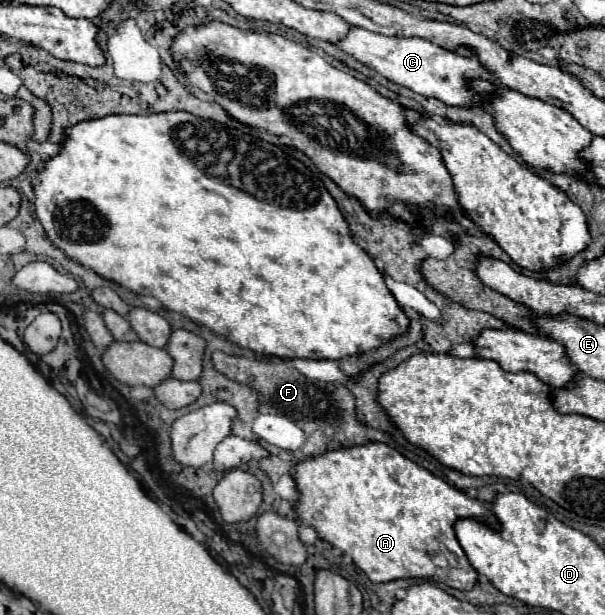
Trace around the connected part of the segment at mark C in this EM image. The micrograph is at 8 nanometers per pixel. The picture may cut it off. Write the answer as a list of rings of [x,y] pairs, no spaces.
[[[352,26],[346,38],[338,40],[336,46],[346,54],[350,54],[352,58],[356,58],[358,62],[380,72],[390,82],[406,86],[416,94],[438,98],[450,106],[478,106],[484,102],[482,94],[474,94],[468,88],[468,80],[490,78],[492,82],[496,82],[488,70],[482,70],[480,62],[474,62],[474,58],[462,58],[422,38],[384,36],[384,34],[376,34],[376,32]]]

